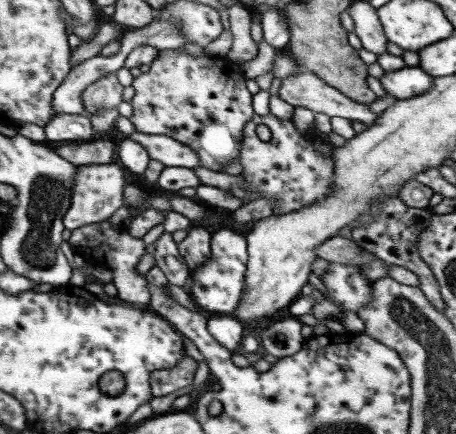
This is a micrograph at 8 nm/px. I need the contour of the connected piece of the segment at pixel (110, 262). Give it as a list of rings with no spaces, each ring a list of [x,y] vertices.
[[[107,220],[80,226],[78,229],[70,231],[70,237],[64,244],[66,244],[64,249],[68,250],[67,255],[70,252],[72,254],[76,253],[78,256],[82,256],[87,264],[100,265],[112,271],[112,284],[117,289],[117,298],[141,306],[148,304],[150,293],[148,292],[146,279],[134,270],[140,256],[145,253],[144,242],[140,238],[132,238],[128,235],[126,227],[122,227],[122,225],[112,226]]]

